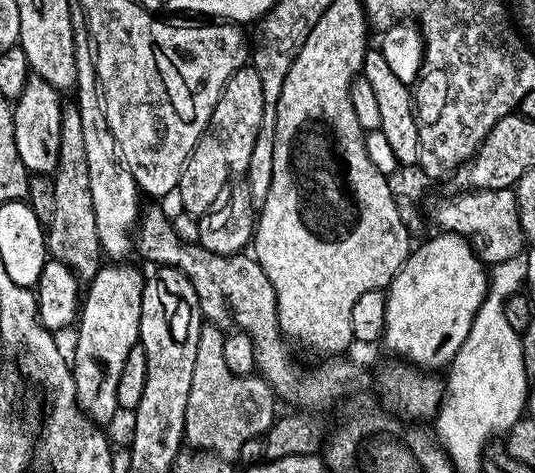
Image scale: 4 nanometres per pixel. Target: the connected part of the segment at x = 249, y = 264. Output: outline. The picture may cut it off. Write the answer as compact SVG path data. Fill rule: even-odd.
M160 209L143 210L138 221L139 231L138 253L140 249L146 260L153 261L153 266L180 269L186 279L194 283L205 322L221 327L235 326L251 339L256 348L256 373L264 378L281 402L289 401L292 407L300 411L318 411L316 409L330 408L339 397L355 391L360 381L360 369L344 361L348 359L332 359L329 365L320 365L317 369L303 369L296 362L292 354L293 346L280 329L276 292L255 256L244 253L235 253L232 257L214 255L199 243L186 243L174 231L172 217Z

